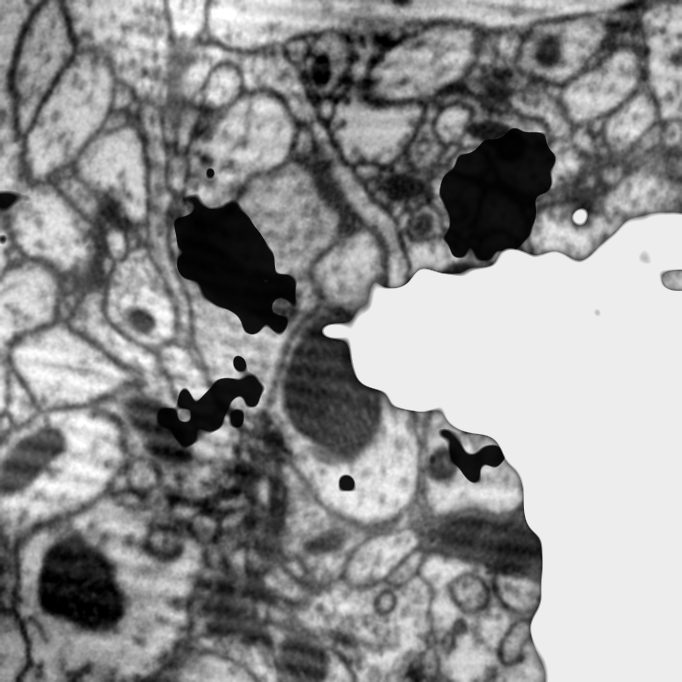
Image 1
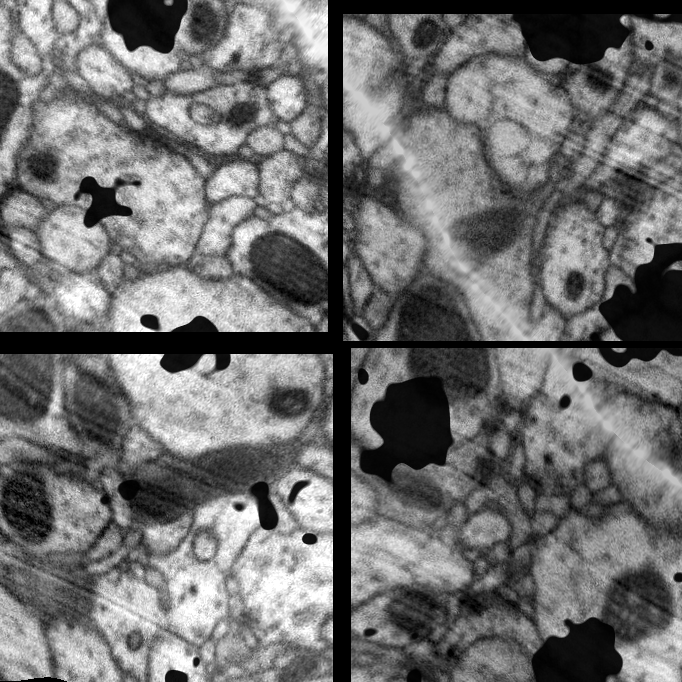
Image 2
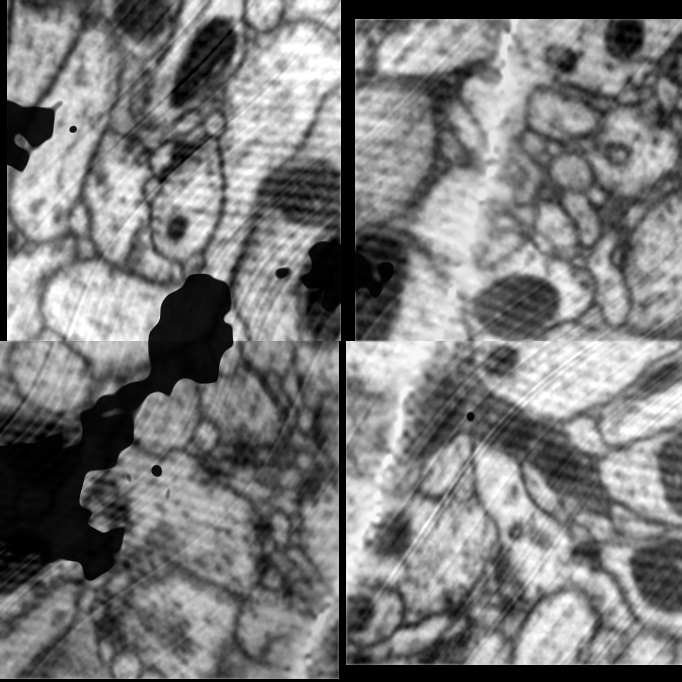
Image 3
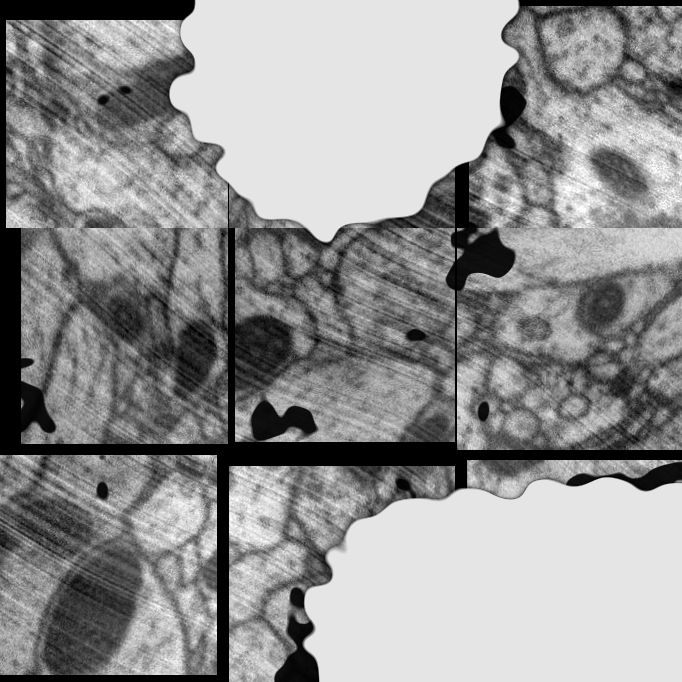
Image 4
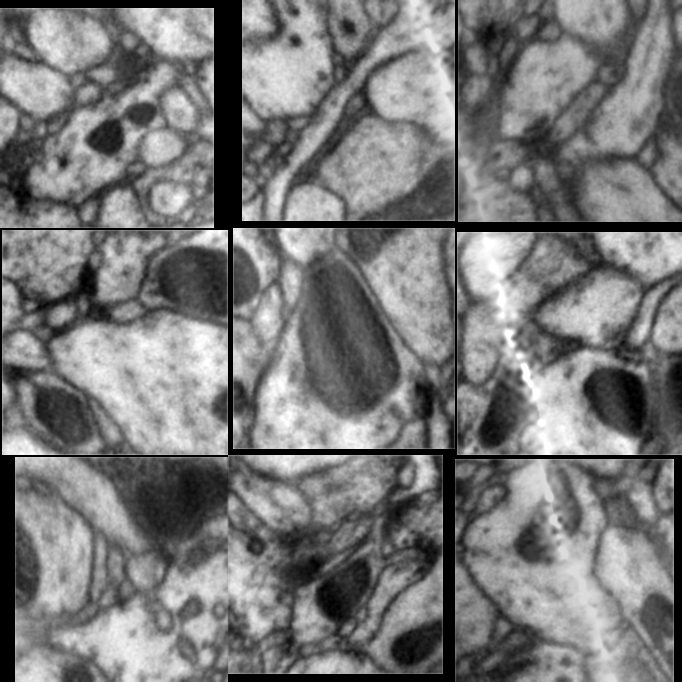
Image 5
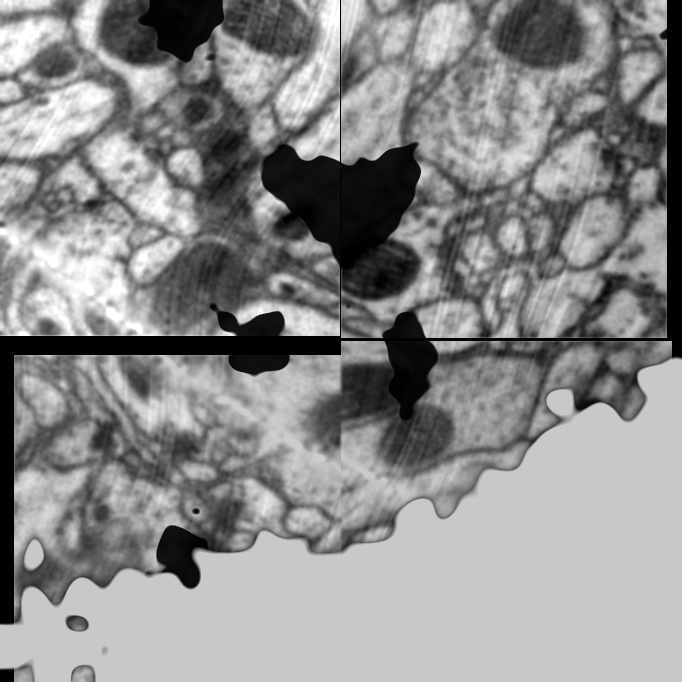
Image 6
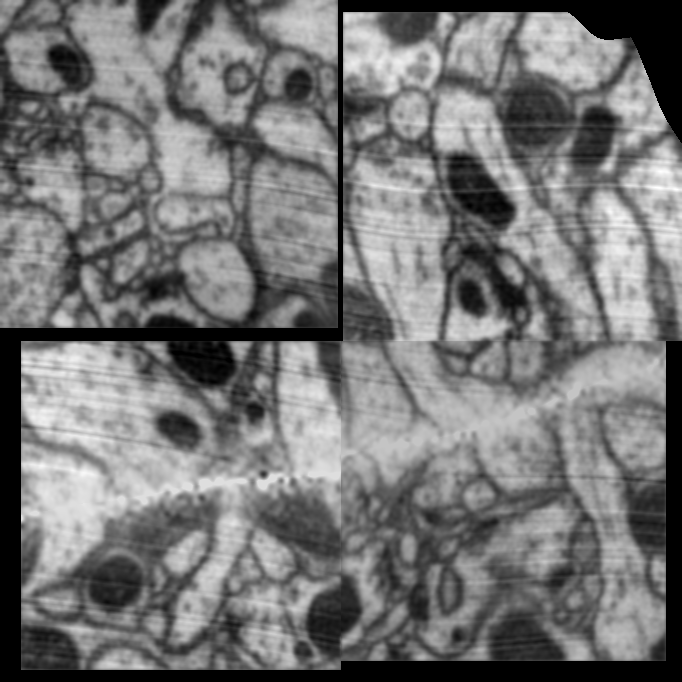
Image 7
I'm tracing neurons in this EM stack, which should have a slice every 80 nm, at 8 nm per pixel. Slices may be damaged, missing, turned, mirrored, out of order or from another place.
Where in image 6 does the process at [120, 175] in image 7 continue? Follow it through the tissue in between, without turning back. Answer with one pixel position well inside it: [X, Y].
[594, 229]

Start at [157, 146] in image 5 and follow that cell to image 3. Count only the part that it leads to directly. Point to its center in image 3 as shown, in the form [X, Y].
[573, 172]

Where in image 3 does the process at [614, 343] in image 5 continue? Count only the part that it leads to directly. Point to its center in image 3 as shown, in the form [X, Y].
[287, 72]

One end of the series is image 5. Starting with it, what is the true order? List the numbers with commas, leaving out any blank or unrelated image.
5, 1, 2, 4, 3, 6, 7

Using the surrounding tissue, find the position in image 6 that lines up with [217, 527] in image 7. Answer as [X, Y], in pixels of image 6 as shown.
[202, 203]

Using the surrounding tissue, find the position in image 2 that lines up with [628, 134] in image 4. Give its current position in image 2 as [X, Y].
[611, 557]

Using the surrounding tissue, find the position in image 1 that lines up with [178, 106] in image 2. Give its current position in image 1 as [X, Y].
[563, 141]

